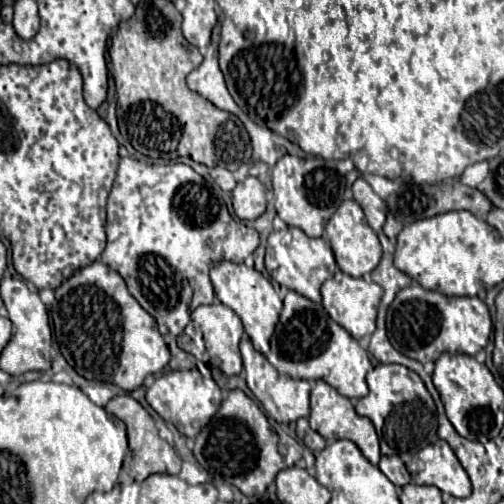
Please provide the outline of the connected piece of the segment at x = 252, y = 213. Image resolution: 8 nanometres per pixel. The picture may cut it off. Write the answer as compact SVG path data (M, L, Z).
M246 177L232 191L232 205L238 219L250 221L260 217L266 209L266 187L256 177Z

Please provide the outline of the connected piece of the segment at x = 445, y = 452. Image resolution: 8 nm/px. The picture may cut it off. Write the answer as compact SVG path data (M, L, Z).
M442 439L412 455L406 467L416 485L434 485L454 497L468 497L472 491L468 473L456 459L450 445Z

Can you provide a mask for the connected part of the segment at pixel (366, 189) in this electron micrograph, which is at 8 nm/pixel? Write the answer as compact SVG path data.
M362 177L352 185L352 193L354 193L354 199L358 201L358 205L364 209L368 225L376 233L380 233L386 223L386 203L372 191L372 187Z

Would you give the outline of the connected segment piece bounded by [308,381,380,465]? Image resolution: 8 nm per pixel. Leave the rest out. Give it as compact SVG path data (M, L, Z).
M316 381L316 385L312 387L310 393L310 417L308 417L312 429L316 429L326 441L334 441L334 439L348 439L354 441L358 445L358 449L362 451L362 455L372 463L378 465L380 461L380 445L378 445L378 435L374 431L374 425L368 417L360 417L354 411L354 405L350 403L348 397L340 395L334 387L330 387L324 381Z

